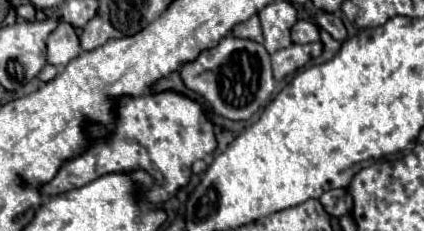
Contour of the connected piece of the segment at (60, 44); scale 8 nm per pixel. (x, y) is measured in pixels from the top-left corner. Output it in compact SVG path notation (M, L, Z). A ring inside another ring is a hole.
M60 21L58 27L48 37L48 63L56 67L68 65L76 55L80 55L80 39L70 23Z

